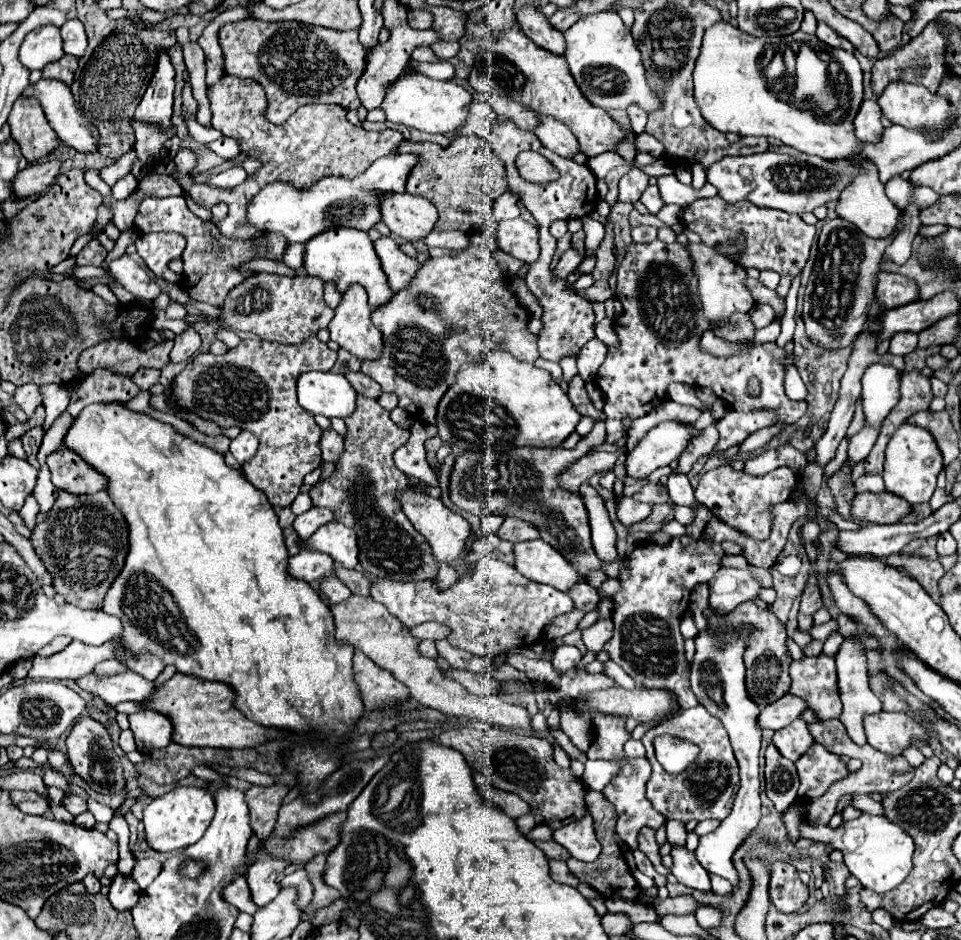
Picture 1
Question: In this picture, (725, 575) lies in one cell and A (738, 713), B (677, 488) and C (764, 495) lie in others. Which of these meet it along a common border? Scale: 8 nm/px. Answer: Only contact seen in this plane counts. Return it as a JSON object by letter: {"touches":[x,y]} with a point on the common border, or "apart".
{"A":{"touches":[717,611]},"B":"apart","C":"apart"}

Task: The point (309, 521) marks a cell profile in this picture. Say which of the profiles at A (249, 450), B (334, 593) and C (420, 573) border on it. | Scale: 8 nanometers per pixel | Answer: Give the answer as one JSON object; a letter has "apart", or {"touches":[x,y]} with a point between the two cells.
{"A":"apart","B":"apart","C":{"touches":[326,507]}}

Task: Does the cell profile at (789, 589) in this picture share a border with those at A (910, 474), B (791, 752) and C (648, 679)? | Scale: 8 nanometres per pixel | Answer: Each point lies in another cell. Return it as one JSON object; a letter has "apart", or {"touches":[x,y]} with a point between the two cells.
{"A":"apart","B":"apart","C":{"touches":[773,562]}}

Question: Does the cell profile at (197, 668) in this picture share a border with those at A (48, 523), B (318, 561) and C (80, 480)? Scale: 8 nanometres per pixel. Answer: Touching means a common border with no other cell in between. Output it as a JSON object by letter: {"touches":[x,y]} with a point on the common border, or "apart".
{"A":{"touches":[127,543]},"B":{"touches":[295,576]},"C":{"touches":[87,463]}}

